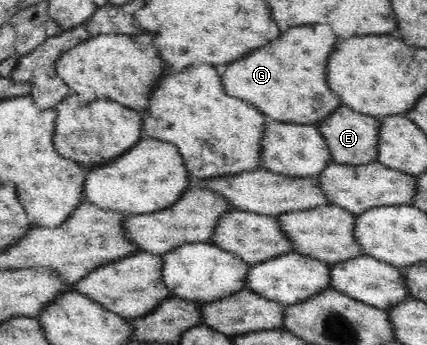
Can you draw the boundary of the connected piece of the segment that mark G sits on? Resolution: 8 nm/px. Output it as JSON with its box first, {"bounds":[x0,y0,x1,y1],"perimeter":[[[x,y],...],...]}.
{"bounds":[221,24,342,124],"perimeter":[[[329,24],[291,27],[273,43],[267,43],[257,51],[231,61],[221,75],[225,93],[254,105],[273,121],[315,124],[342,104],[326,83],[325,65],[333,43],[339,43],[339,40]]]}

